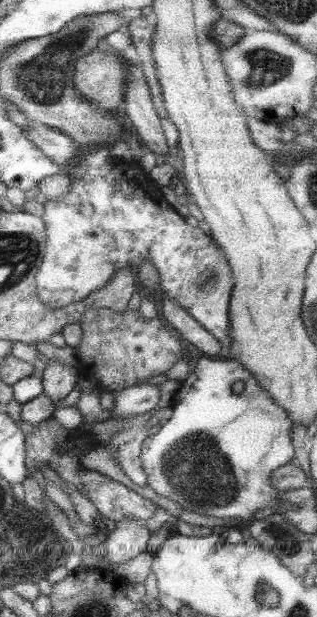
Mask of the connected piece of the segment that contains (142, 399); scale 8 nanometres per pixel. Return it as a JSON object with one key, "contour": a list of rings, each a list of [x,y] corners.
{"contour":[[[140,384],[127,387],[114,394],[112,417],[126,418],[126,416],[142,415],[156,406],[160,399],[158,385]]]}

